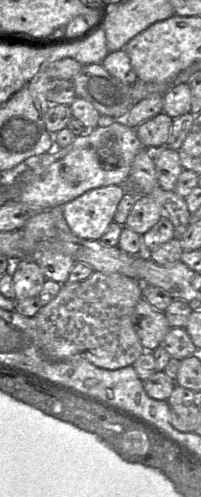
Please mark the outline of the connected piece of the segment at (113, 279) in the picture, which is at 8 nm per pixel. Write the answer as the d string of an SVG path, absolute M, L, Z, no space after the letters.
M93 272L83 281L65 283L60 292L35 315L38 326L39 347L49 359L62 361L83 358L109 370L132 365L145 351L136 331L135 307L142 298L143 284L119 273Z

